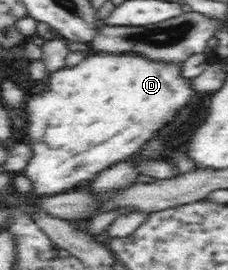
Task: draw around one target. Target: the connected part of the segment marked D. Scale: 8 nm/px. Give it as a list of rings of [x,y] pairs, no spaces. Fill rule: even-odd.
[[[118,51],[118,52],[91,52],[88,57],[82,60],[82,63],[74,69],[66,69],[66,71],[56,71],[52,73],[52,79],[50,79],[50,89],[48,93],[40,93],[40,95],[32,95],[28,101],[26,101],[26,113],[27,119],[30,119],[30,125],[27,125],[25,131],[25,137],[28,139],[29,146],[33,149],[32,157],[23,169],[23,175],[31,181],[33,185],[33,193],[40,196],[51,196],[62,192],[75,189],[80,182],[90,181],[92,178],[96,178],[98,174],[102,173],[107,167],[113,166],[115,163],[121,162],[126,158],[133,157],[134,154],[140,154],[144,147],[148,146],[154,138],[160,134],[164,134],[164,131],[176,122],[181,117],[181,111],[189,107],[192,101],[201,98],[196,88],[194,88],[194,81],[192,79],[186,79],[182,77],[182,63],[184,61],[179,60],[178,63],[174,63],[173,60],[158,60],[148,59],[141,52],[136,51]]]

